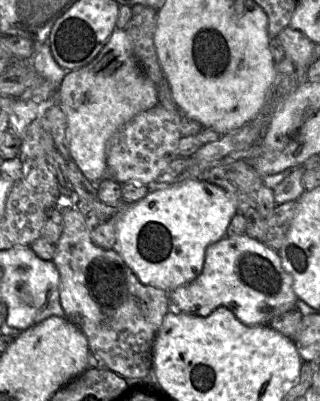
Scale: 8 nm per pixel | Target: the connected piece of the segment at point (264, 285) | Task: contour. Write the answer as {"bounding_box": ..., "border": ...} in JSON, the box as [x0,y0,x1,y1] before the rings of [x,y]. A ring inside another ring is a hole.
{"bounding_box":[167,234,296,325],"border":[[[248,234],[225,236],[206,248],[201,274],[192,282],[167,291],[172,307],[206,317],[218,307],[229,308],[243,324],[261,325],[275,315],[296,308],[292,276],[284,269],[278,251]]]}

